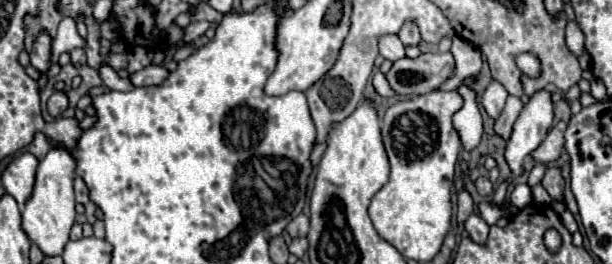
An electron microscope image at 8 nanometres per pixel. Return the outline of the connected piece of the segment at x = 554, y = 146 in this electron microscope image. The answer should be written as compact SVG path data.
M559 122L557 126L553 126L551 132L547 134L547 138L541 142L541 146L531 156L539 162L545 162L545 164L557 160L563 152L563 146L565 146L565 128L567 128L565 122Z

